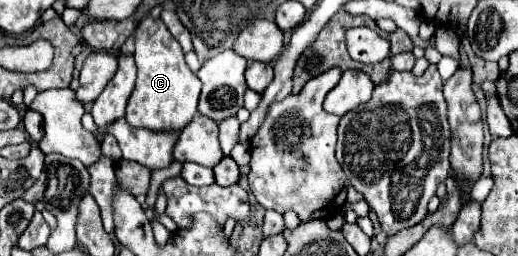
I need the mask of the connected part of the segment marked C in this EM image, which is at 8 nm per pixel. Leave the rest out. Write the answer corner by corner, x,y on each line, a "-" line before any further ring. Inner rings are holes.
143,18
139,22
135,30
135,64
137,84
127,102
125,120
135,128
147,128
153,132
181,132
197,114
201,82
185,64
179,42
175,42
161,20

